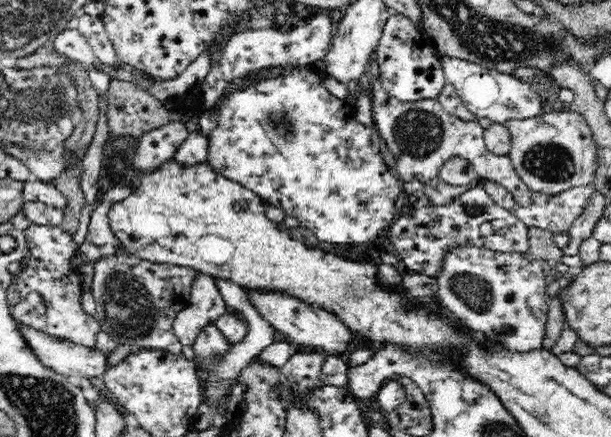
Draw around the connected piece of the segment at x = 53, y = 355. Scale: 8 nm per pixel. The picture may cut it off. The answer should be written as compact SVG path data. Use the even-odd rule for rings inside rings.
M18 326L28 345L41 364L57 374L91 378L101 376L109 367L107 355L97 348L87 348L74 342L59 339L33 327Z

